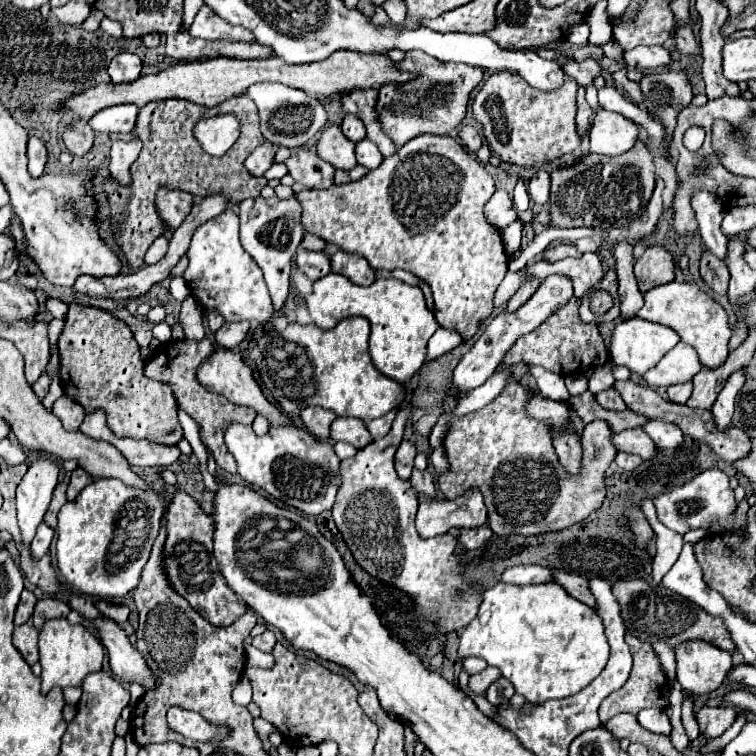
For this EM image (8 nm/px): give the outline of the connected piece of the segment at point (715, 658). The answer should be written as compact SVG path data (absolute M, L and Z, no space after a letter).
M703 640L683 642L677 650L677 682L693 696L711 694L733 670L731 654Z

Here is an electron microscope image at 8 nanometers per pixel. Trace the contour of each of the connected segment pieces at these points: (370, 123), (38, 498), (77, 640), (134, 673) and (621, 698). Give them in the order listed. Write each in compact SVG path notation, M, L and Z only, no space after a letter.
M365 88L361 92L343 92L341 94L341 106L345 114L351 113L359 117L365 128L367 128L367 138L377 144L379 152L383 156L395 154L395 144L383 134L377 116L373 112L377 102L378 92L373 88Z
M37 458L29 464L25 478L17 488L17 518L23 544L31 544L37 526L49 508L51 494L55 490L59 468L53 460Z
M65 618L49 620L41 628L39 636L39 652L41 652L41 692L47 694L51 688L69 688L81 686L89 672L99 672L103 664L103 646L101 642L83 626L83 624L69 624Z
M105 616L101 620L97 620L97 624L93 624L93 628L97 630L97 634L107 650L113 674L119 680L139 682L141 686L151 690L155 684L151 670L147 668L147 662L143 660L143 656L131 646L123 628Z
M627 636L627 646L633 654L633 672L629 676L629 680L625 682L623 688L612 692L603 700L599 707L599 718L602 725L606 724L609 719L620 713L639 714L643 708L651 708L657 702L661 702L665 706L665 696L663 696L663 686L667 686L667 678L663 674L663 666L653 650L651 644L635 638L635 636Z

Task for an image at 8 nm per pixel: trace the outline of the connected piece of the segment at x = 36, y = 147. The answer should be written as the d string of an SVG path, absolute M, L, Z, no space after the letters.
M37 136L29 138L27 158L29 158L29 174L31 176L41 176L43 168L45 168L45 162L47 162L47 148L45 148L45 142L39 140Z

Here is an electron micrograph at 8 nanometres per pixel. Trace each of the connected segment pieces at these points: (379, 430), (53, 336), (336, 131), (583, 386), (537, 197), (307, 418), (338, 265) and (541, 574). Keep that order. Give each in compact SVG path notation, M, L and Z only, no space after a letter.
M391 410L389 414L385 414L385 416L377 418L377 420L371 420L371 422L367 424L367 430L369 430L371 438L373 438L373 440L383 438L383 436L391 430L391 422L393 422L393 418L395 418L395 410Z
M53 318L53 320L49 322L49 342L51 342L51 348L57 346L57 340L59 340L61 332L63 332L63 326L65 326L65 320Z
M329 126L323 130L317 142L317 154L337 170L351 170L357 166L355 144L343 136L339 126Z
M567 376L565 384L567 384L567 390L571 396L583 394L587 390L587 378L585 376Z
M539 170L529 180L529 196L535 204L547 204L549 200L549 172Z
M305 408L301 412L301 420L303 420L305 428L319 438L329 436L329 426L335 420L335 416L337 416L335 412L329 412L325 408Z
M341 250L331 256L331 272L343 274L353 284L361 284L361 286L365 286L365 284L369 286L375 280L375 272L369 268L369 264L367 264L367 260L363 260L363 256L347 254Z
M533 564L511 566L501 574L501 582L519 584L519 586L521 584L541 584L541 582L549 582L549 580L551 580L549 570L541 568L541 566L533 566Z

